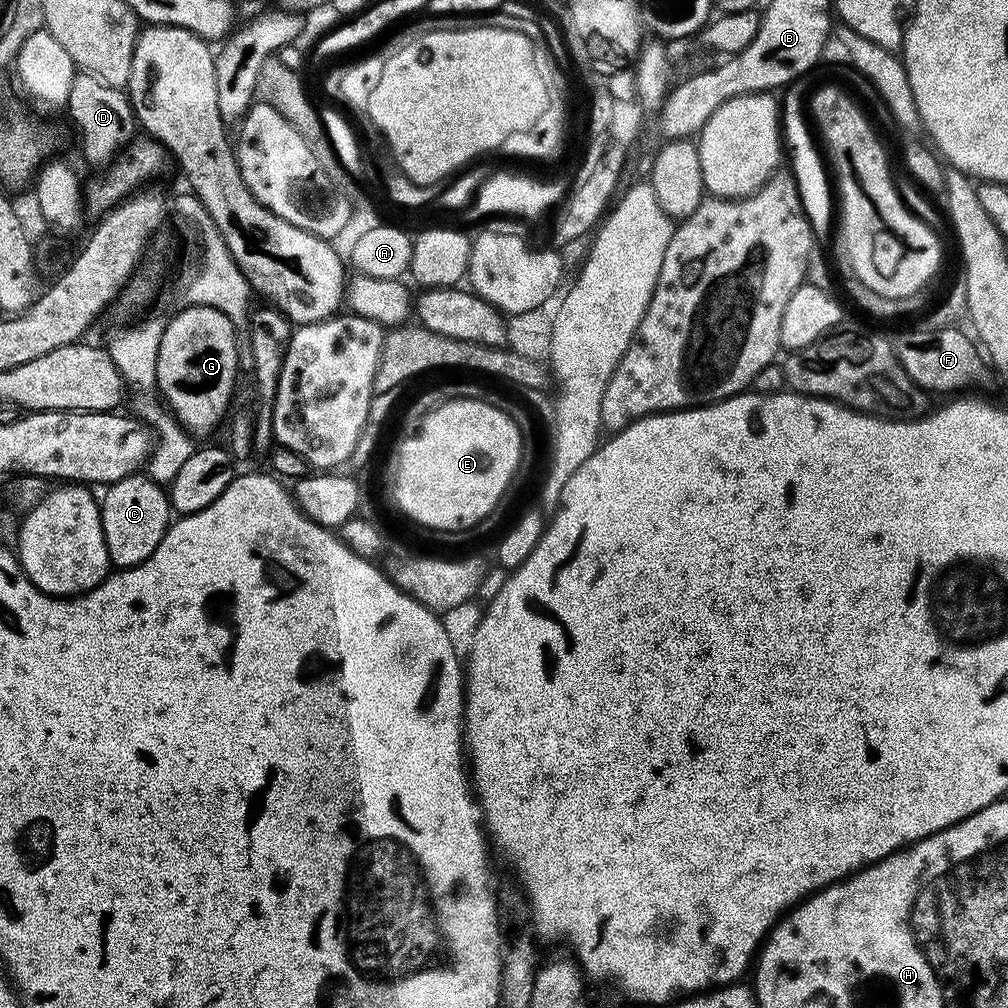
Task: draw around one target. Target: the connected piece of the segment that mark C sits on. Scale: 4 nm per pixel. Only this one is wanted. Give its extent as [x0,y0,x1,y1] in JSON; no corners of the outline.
[99,474,174,569]

